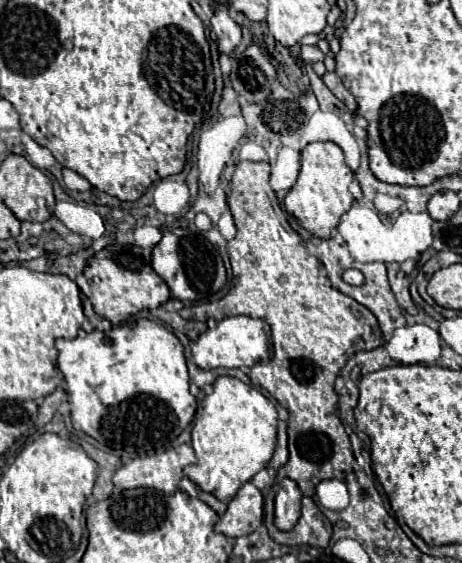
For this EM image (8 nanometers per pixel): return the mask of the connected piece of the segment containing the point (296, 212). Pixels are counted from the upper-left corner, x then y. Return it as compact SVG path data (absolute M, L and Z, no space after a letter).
M312 142L302 150L302 168L298 182L290 188L284 198L284 208L292 214L304 230L318 238L330 238L340 222L340 216L350 210L354 198L348 190L354 180L354 172L344 160L344 152L334 142Z

